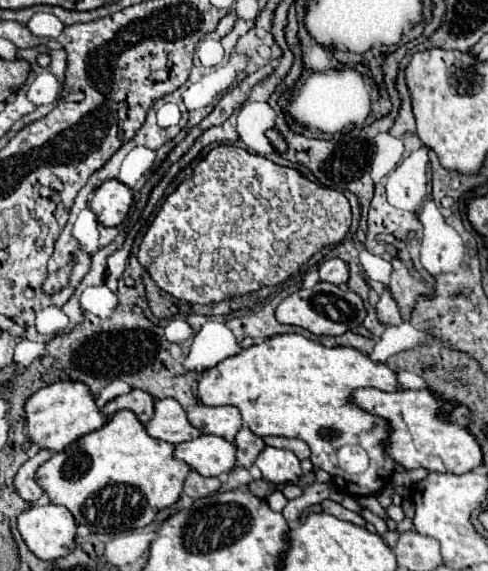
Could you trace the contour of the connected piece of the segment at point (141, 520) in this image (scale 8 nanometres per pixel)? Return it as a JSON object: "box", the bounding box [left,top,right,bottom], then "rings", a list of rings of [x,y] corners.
{"box":[36,409,190,533],"rings":[[[122,409],[114,413],[108,419],[108,425],[104,425],[102,429],[86,433],[84,437],[68,445],[68,449],[54,453],[52,459],[48,459],[38,469],[36,481],[48,493],[52,503],[68,507],[70,513],[76,517],[76,523],[90,525],[92,533],[130,531],[130,529],[150,525],[160,509],[166,509],[180,499],[190,465],[184,461],[178,461],[174,457],[174,449],[176,445],[150,437],[146,433],[144,423],[140,423],[132,411]]]}

